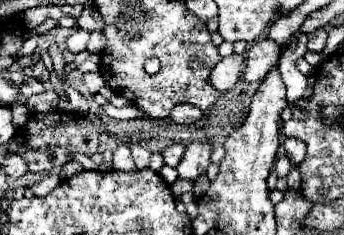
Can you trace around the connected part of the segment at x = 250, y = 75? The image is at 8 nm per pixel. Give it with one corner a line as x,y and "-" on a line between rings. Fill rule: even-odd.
261,38
257,40
245,54
245,82
255,84
261,82
263,76
269,72
271,64
275,64
275,60
279,60
279,52
281,46
277,46
275,42

